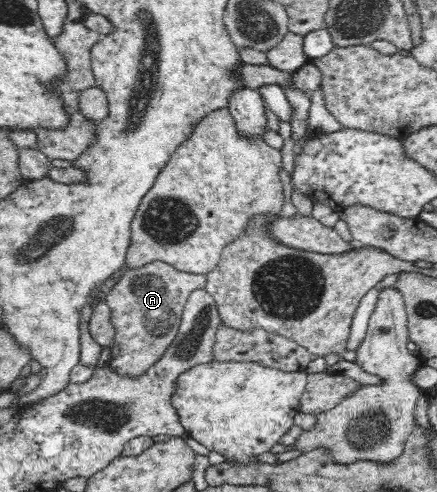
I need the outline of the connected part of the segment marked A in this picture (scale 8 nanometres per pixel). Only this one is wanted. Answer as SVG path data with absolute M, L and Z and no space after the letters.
M158 261L126 271L106 297L106 303L110 306L110 320L117 329L110 368L118 370L120 374L137 376L156 363L178 336L180 318L190 293L205 289L206 280L204 275L177 271Z

